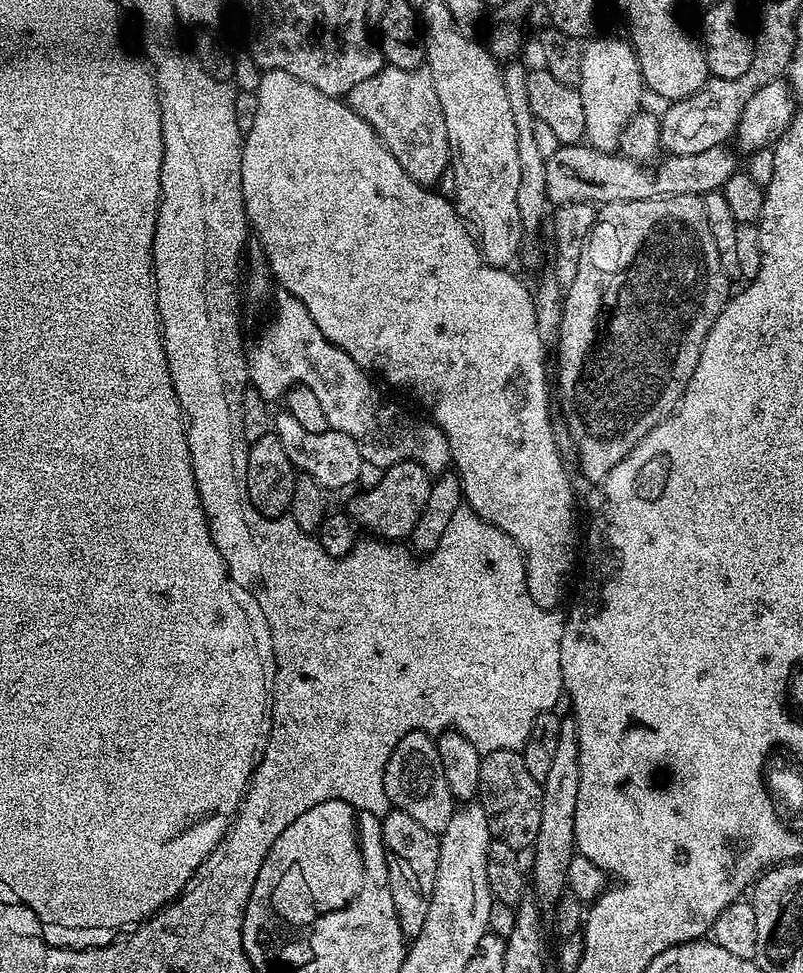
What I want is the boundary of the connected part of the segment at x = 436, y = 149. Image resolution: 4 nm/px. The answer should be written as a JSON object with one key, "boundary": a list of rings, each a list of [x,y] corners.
{"boundary":[[[385,66],[378,74],[366,78],[366,82],[358,82],[346,93],[346,103],[354,114],[358,114],[380,137],[381,142],[394,154],[394,158],[406,170],[412,180],[425,186],[435,185],[435,180],[450,168],[450,149],[446,134],[446,118],[442,114],[442,102],[438,102],[438,90],[434,90],[432,76],[427,67],[393,68]]]}

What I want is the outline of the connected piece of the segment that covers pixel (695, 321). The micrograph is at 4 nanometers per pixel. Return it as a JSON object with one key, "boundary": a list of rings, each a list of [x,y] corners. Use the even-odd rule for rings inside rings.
{"boundary":[[[661,196],[659,200],[626,200],[608,202],[599,209],[595,224],[584,241],[581,258],[574,284],[566,296],[564,313],[558,337],[560,346],[560,396],[564,399],[564,412],[568,415],[568,436],[576,447],[576,460],[580,463],[580,472],[585,481],[606,478],[606,474],[622,462],[638,446],[638,442],[654,430],[664,419],[671,416],[676,405],[684,396],[686,386],[694,374],[694,366],[698,366],[698,358],[702,354],[702,342],[706,342],[706,334],[710,334],[710,326],[722,314],[730,299],[730,281],[722,270],[718,258],[718,246],[714,246],[714,234],[710,234],[710,222],[706,222],[704,201],[699,196]]]}

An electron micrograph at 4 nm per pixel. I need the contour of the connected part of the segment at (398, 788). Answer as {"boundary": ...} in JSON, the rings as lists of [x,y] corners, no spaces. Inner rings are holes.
{"boundary":[[[408,732],[394,746],[384,767],[384,793],[395,811],[410,814],[418,826],[426,826],[426,830],[437,834],[450,826],[454,811],[452,791],[446,784],[439,762],[436,740],[429,733]]]}

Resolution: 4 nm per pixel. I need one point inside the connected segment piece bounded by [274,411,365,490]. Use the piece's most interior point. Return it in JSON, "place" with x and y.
{"place":[332,458]}

